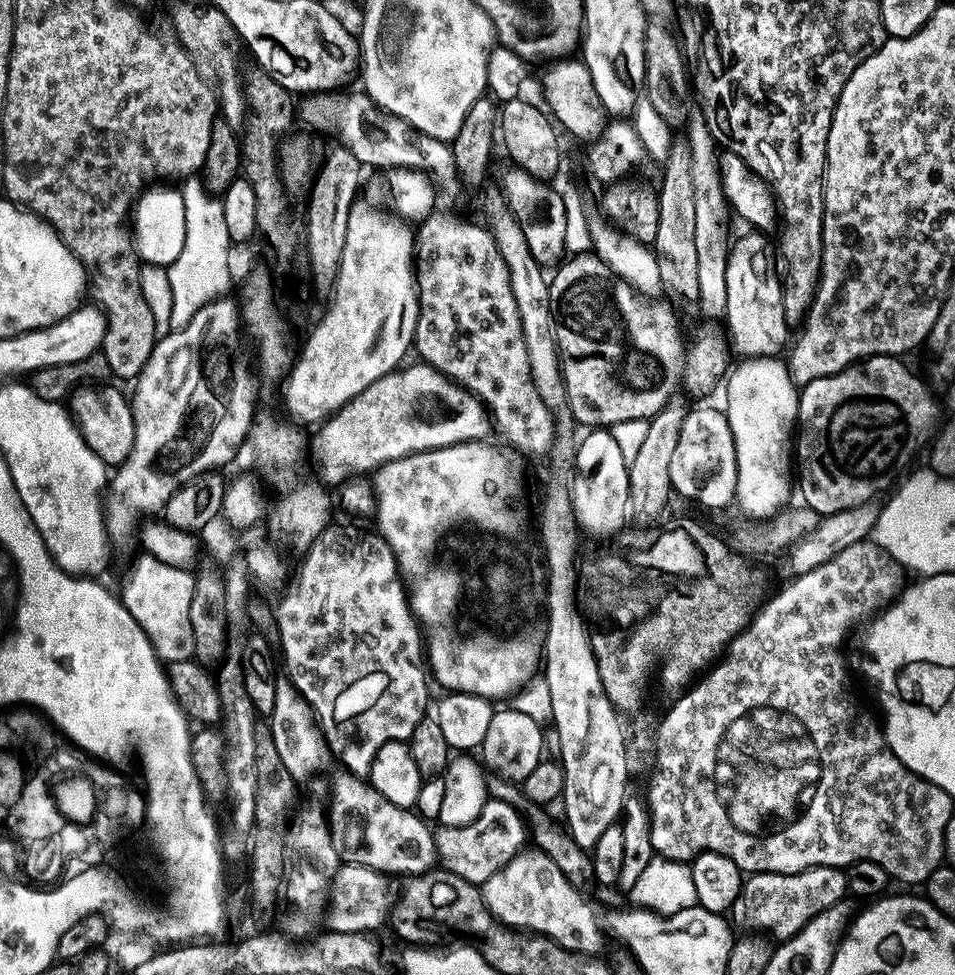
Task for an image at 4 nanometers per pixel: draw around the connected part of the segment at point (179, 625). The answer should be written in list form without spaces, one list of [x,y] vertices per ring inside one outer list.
[[[145,552],[140,554],[130,570],[124,592],[120,594],[121,600],[150,638],[161,661],[184,661],[196,653],[194,626],[190,616],[193,598],[188,596],[188,592],[193,589],[195,577],[191,571],[188,573],[183,567],[162,563]]]

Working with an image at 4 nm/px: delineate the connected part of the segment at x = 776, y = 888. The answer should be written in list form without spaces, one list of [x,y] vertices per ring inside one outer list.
[[[807,868],[794,874],[757,872],[749,875],[740,889],[740,897],[731,906],[731,923],[770,931],[776,942],[789,940],[819,912],[841,903],[849,895],[848,878],[849,873],[842,868]]]

